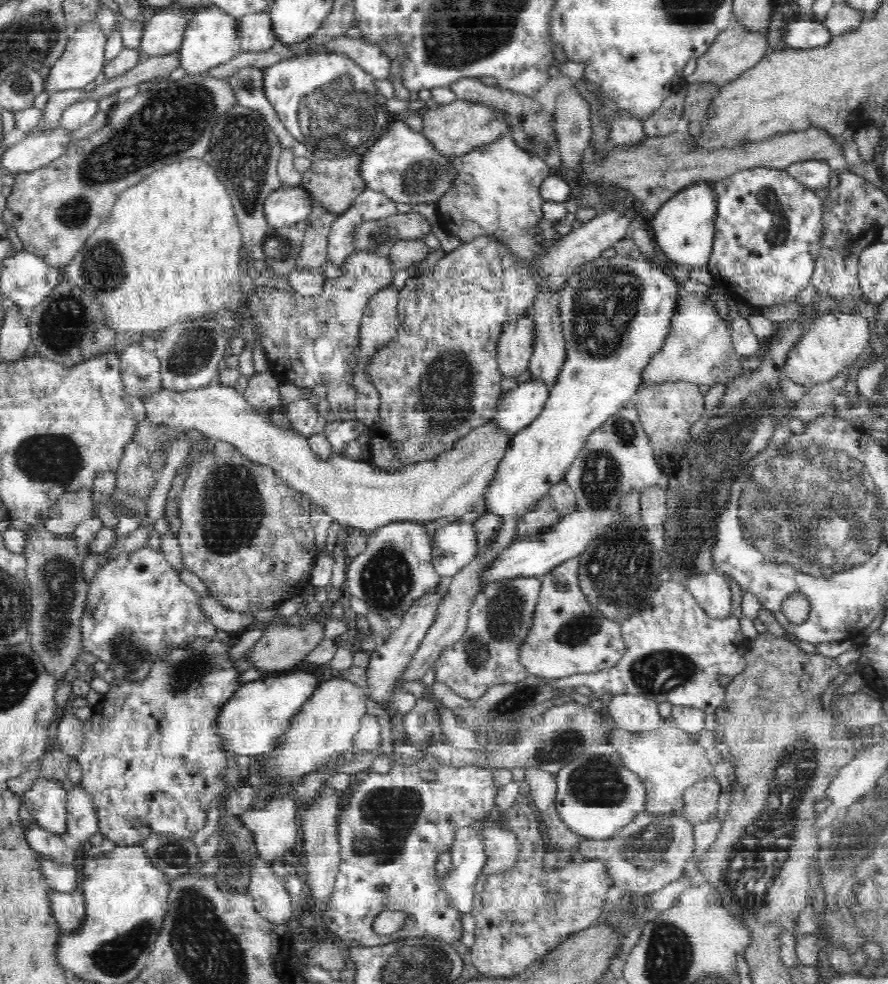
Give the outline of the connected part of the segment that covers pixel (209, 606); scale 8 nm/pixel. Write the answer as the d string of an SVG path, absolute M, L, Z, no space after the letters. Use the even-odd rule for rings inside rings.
M199 596L200 599L200 613L206 615L210 622L224 632L238 636L241 632L251 627L252 613L238 613L234 612L222 605L219 600L212 597Z

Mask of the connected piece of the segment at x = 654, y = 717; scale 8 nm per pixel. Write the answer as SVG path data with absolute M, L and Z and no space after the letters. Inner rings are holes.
M635 694L613 695L605 705L616 726L631 733L656 730L662 721L659 702Z

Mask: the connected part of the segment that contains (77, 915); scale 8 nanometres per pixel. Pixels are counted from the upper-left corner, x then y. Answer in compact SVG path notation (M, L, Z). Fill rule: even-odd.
M50 892L51 915L55 917L62 933L76 930L85 915L85 898L80 892Z

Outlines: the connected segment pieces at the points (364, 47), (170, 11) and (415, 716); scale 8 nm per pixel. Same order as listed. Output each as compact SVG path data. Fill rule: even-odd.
M345 34L336 37L334 52L340 52L356 65L360 66L374 79L386 80L390 76L390 58L380 51L378 44L372 45L364 38L354 35L352 38Z
M172 5L168 9L156 9L154 14L147 18L147 22L143 27L143 33L140 40L140 46L137 51L142 58L150 56L162 56L178 51L181 47L185 28L187 27L186 10L181 6Z
M420 700L418 704L414 704L408 716L403 718L403 726L406 728L408 740L406 742L412 744L414 747L420 748L424 744L428 744L434 736L434 730L440 728L440 724L434 722L436 716L436 706Z

